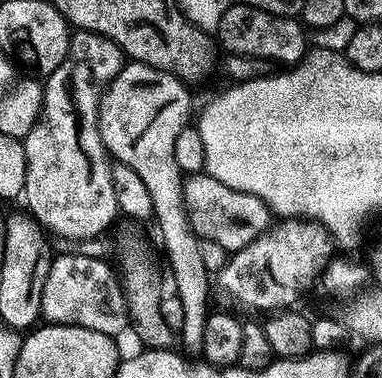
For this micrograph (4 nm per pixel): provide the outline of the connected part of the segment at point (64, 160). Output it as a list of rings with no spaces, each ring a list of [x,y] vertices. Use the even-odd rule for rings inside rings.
[[[79,29],[69,34],[64,63],[60,63],[56,71],[45,78],[42,113],[32,131],[24,138],[28,163],[24,202],[30,216],[53,236],[55,233],[75,243],[93,241],[101,238],[101,233],[113,223],[114,217],[119,216],[116,191],[110,175],[112,161],[98,130],[98,102],[102,99],[103,89],[122,70],[123,64],[124,54],[116,42],[91,29]]]

